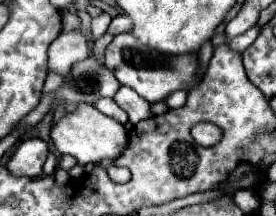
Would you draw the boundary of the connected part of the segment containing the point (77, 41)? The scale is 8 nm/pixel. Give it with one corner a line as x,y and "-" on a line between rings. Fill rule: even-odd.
80,30
62,32
48,50
48,72
66,76
72,66
90,56
88,40

